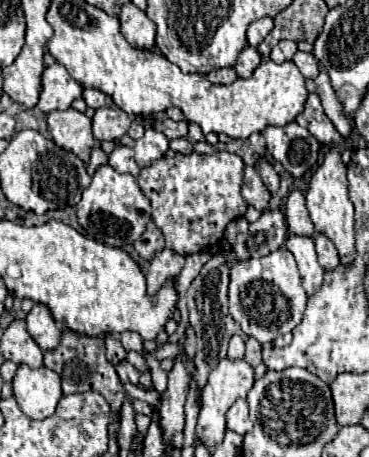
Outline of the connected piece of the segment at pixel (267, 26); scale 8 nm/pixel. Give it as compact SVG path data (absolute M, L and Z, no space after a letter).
M261 18L261 20L255 20L249 30L247 30L247 40L249 40L249 46L257 48L263 38L273 30L273 20L271 18Z

